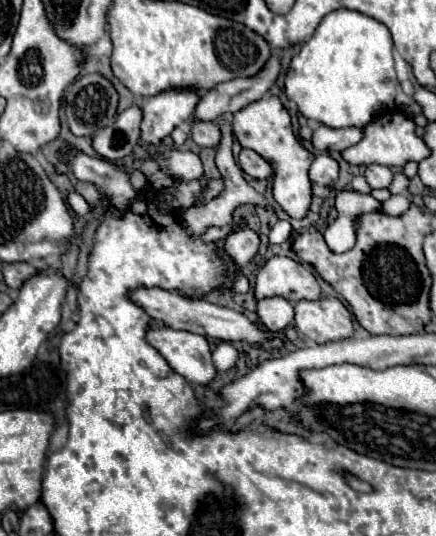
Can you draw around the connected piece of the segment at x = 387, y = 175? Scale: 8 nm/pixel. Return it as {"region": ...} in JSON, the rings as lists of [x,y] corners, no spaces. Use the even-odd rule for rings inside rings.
{"region":[[[370,164],[364,170],[364,176],[366,176],[366,182],[370,184],[370,188],[388,188],[392,178],[394,178],[394,172],[388,166]]]}

